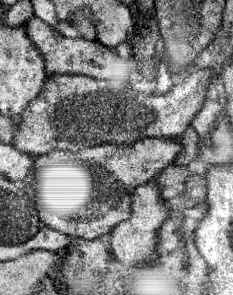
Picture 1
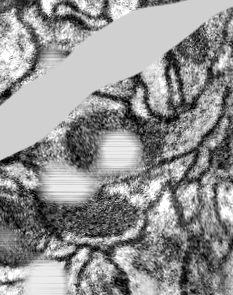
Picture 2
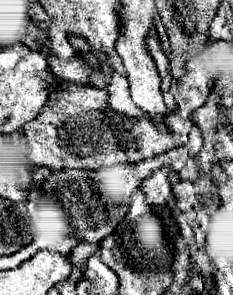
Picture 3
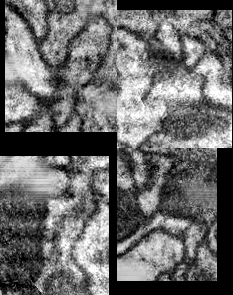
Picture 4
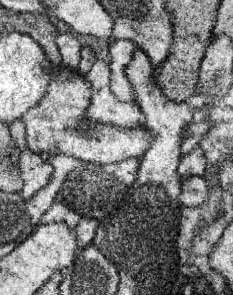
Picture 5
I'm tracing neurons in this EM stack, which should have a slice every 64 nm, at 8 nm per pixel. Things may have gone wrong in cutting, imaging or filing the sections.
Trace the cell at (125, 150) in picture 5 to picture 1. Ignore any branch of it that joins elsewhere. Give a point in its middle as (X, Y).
(74, 112)

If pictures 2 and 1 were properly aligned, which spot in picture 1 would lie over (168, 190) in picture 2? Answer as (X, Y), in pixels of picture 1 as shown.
(156, 170)

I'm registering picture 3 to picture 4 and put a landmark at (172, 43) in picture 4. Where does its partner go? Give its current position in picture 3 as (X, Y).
(69, 59)

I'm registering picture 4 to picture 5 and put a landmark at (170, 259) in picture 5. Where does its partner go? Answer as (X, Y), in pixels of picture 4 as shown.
(35, 254)

